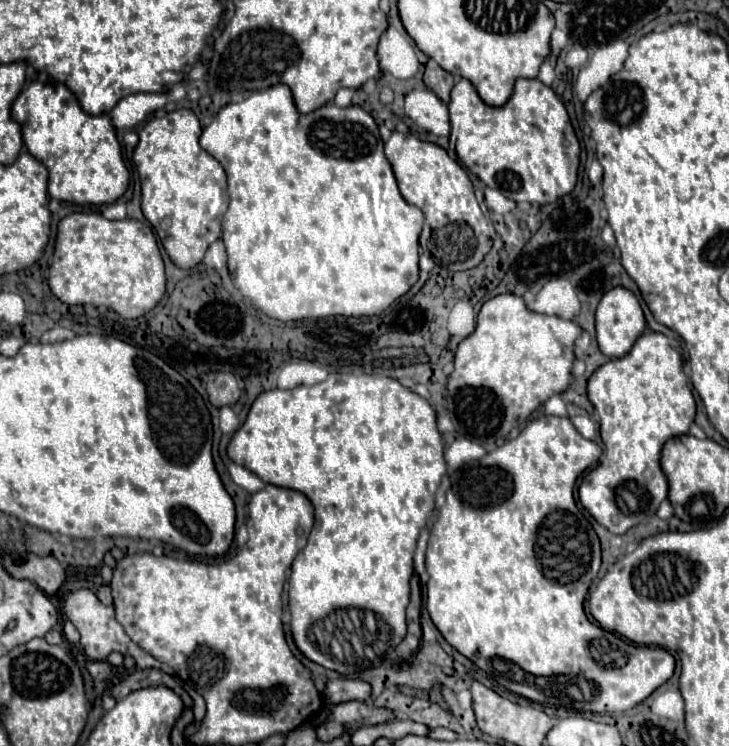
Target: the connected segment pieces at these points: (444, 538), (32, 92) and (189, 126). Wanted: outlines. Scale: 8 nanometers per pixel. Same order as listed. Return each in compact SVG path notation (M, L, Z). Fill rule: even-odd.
M539 416L531 424L527 424L521 434L513 440L507 440L503 446L497 450L487 452L483 458L469 460L463 468L447 474L445 480L445 502L439 508L437 520L431 528L429 534L429 544L427 544L427 610L437 626L437 630L443 634L443 638L465 658L469 658L473 664L477 664L483 672L487 672L491 678L495 678L501 686L507 690L525 696L533 702L553 706L553 708L567 708L567 710L579 710L579 712L625 712L633 706L637 706L641 700L645 700L655 688L665 684L675 670L675 658L663 650L663 648L651 648L651 646L635 646L627 640L623 640L617 634L609 634L607 630L599 628L597 624L591 624L585 616L583 610L583 600L585 594L593 582L593 578L599 572L601 566L601 548L599 548L599 538L595 530L591 528L589 520L579 512L575 498L573 498L573 486L575 480L583 470L593 466L601 456L601 448L593 442L583 438L575 426L571 424L569 418L559 418L559 416ZM583 680L591 682L595 686L595 692L583 692Z
M33 82L25 88L11 106L11 118L21 124L23 144L29 154L39 160L49 170L49 196L75 204L111 204L115 202L129 184L129 172L121 158L121 146L117 142L115 130L109 122L109 114L91 116L85 114L73 96L73 92L65 84L55 82Z
M181 108L181 110L167 112L161 118L153 118L145 122L143 128L139 130L139 144L133 150L133 162L141 178L143 216L151 222L157 236L161 238L165 252L179 268L195 268L203 260L207 248L217 238L221 238L221 224L227 212L225 172L221 164L199 146L199 136L201 136L201 126L197 116L191 110Z

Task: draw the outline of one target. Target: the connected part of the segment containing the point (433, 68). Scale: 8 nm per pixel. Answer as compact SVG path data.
M433 60L427 62L427 68L425 68L425 76L423 76L423 82L429 90L433 90L445 104L449 104L449 92L455 84L453 76L443 70L439 64L435 64Z

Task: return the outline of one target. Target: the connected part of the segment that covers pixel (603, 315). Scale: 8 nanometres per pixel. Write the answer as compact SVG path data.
M621 286L605 292L605 296L599 300L599 306L595 310L595 328L597 328L599 350L605 356L609 356L609 358L625 356L631 350L633 342L645 330L645 316L643 316L643 310L641 310L635 294L629 292L627 288L621 288Z

